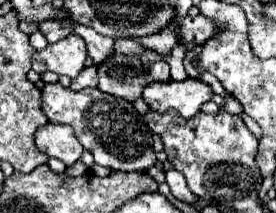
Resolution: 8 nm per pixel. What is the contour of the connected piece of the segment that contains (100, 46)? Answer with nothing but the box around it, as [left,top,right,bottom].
[74,23,114,65]

